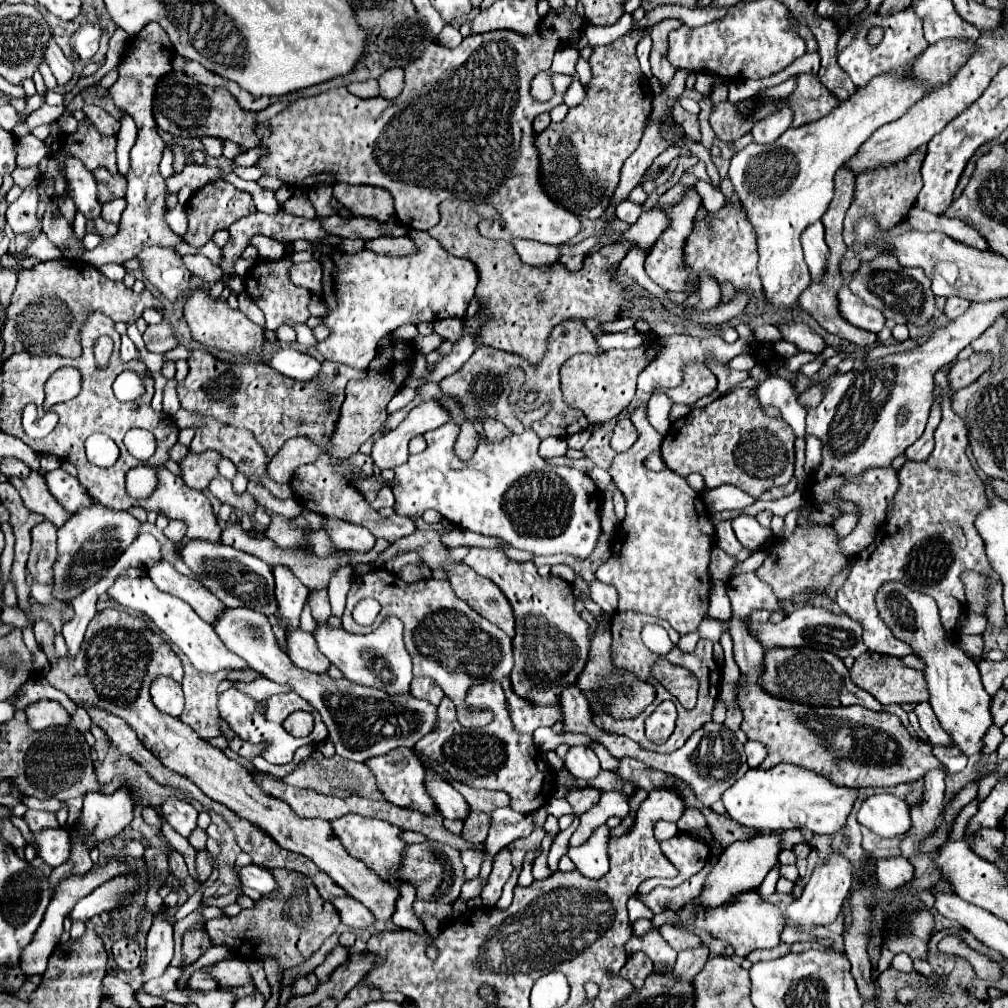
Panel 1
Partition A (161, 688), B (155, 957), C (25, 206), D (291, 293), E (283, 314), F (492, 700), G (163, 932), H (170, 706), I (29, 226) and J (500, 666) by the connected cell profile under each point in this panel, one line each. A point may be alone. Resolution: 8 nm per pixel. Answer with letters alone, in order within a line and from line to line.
A H
B G
C I
D E
F
J

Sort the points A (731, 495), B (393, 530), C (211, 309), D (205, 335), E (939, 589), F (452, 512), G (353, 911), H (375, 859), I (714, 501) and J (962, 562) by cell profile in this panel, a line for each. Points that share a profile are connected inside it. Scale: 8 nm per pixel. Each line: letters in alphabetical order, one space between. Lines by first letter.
A I
B
C D
E J
F
G
H

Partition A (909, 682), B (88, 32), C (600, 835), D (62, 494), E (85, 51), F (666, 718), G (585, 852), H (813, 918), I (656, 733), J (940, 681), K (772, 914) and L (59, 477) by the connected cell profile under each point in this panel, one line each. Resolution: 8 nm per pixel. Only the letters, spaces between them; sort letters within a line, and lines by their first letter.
A
B E
C G
D L
F I
H
J
K

